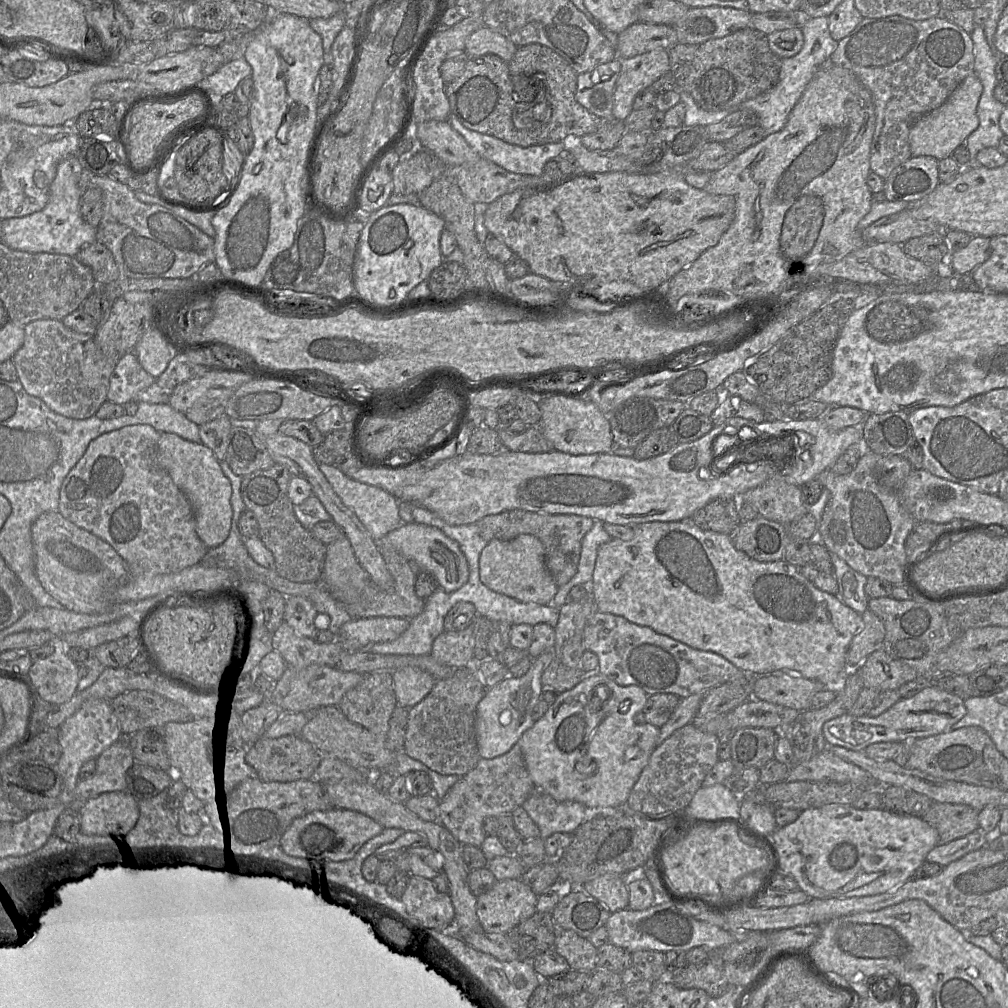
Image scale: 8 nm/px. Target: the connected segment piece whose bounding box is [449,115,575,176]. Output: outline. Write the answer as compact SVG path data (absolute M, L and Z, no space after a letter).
M450 115L449 123L481 158L490 160L506 171L515 174L541 176L546 163L560 155L570 143L575 142L562 141L521 147L504 142L491 135L469 130L453 115Z

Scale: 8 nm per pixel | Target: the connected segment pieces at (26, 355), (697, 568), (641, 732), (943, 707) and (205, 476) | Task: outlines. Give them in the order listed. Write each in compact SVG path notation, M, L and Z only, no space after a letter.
M39 319L24 326L24 341L11 360L17 370L18 381L25 391L41 399L54 412L73 419L87 419L96 414L107 401L110 377L119 360L107 359L97 348L93 335L74 332L62 321Z
M689 520L674 522L654 521L634 525L634 527L635 535L631 540L623 541L612 538L598 549L591 582L591 592L599 612L622 616L632 623L647 626L655 632L667 635L691 648L719 654L747 675L760 676L773 671L782 671L821 682L826 685L827 689L834 689L843 677L847 675L847 669L849 668L847 668L846 664L846 654L852 638L862 628L861 615L845 605L836 595L819 590L794 565L785 560L757 561L746 553L737 550L733 545L730 534L703 530Z
M599 672L587 673L574 688L558 694L545 715L524 732L518 742L535 789L559 802L579 802L589 808L625 807L651 754L660 745L657 743L660 728L635 723L635 716L642 712L648 696L638 686L619 686Z
M926 687L910 698L900 698L893 706L877 717L853 716L849 713L833 718L823 725L823 736L827 745L840 746L852 751L864 751L871 744L879 742L904 742L950 731L951 726L962 719L967 712L964 700L937 687Z
M161 433L158 464L187 496L195 513L196 532L209 548L221 545L229 536L232 522L232 488L214 453L202 443L182 439L173 433Z

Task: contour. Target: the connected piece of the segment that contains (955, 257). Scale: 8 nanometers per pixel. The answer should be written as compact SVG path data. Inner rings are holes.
M973 236L966 247L949 254L949 259L955 272L966 274L971 273L984 263L989 256L990 239L982 236Z

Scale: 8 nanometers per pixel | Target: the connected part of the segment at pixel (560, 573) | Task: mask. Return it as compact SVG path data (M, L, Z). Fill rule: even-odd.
M508 510L488 515L476 522L481 537L489 542L493 539L512 540L521 534L537 537L545 554L545 565L557 586L563 586L576 574L581 555L581 542L585 534L593 527L594 520L572 514L548 514L524 510Z

